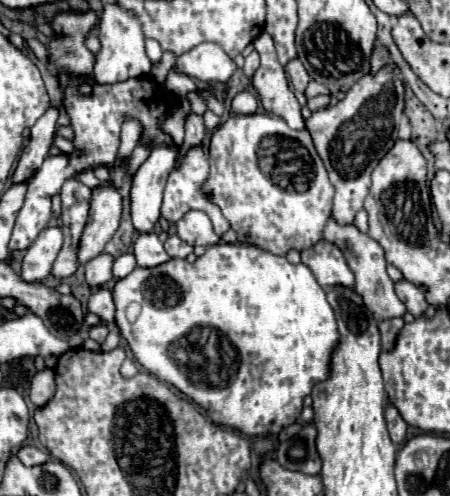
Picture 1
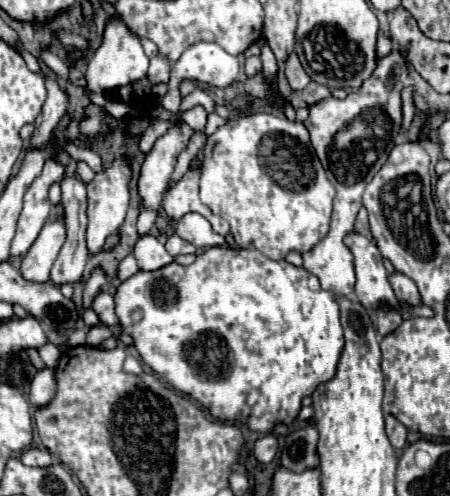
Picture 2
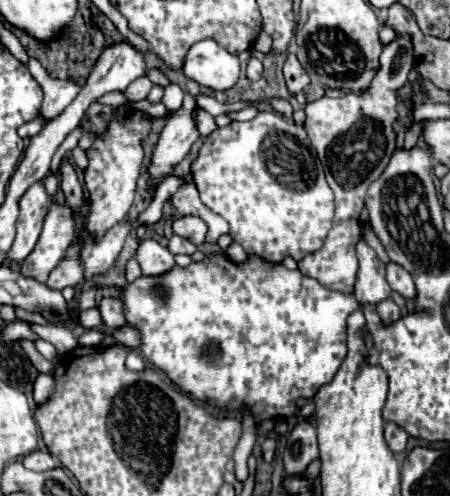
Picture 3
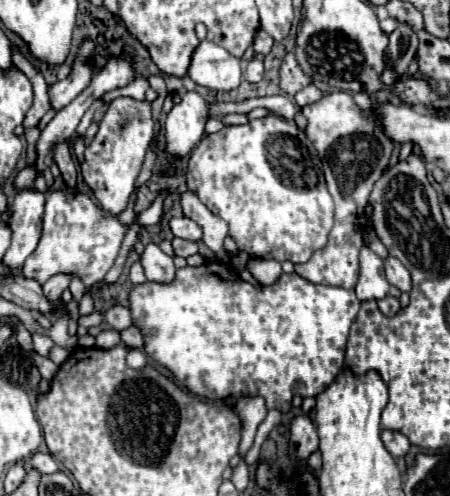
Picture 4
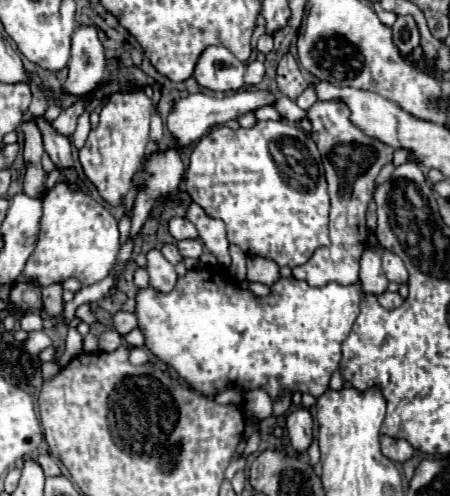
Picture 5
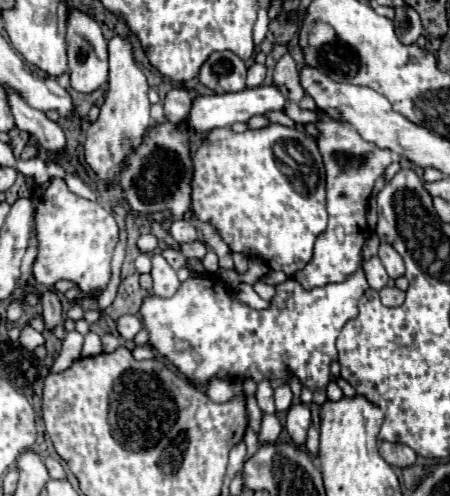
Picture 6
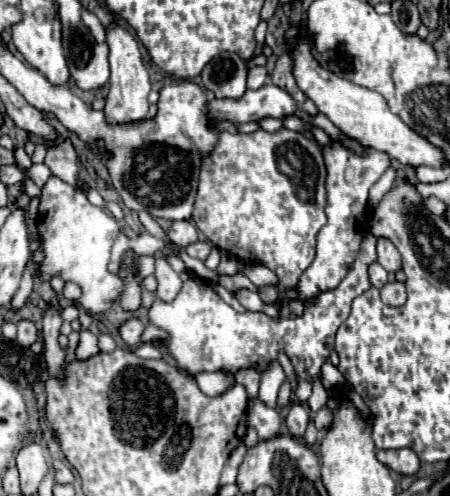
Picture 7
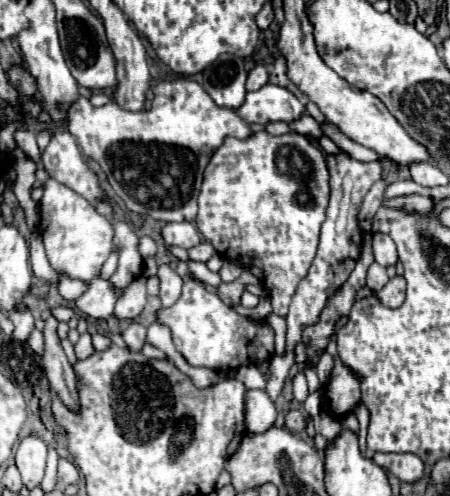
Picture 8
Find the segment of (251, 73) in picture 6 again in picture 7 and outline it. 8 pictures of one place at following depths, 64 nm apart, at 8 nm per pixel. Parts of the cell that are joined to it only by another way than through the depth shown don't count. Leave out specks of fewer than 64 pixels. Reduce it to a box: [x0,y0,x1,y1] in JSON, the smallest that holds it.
[248,66,266,88]

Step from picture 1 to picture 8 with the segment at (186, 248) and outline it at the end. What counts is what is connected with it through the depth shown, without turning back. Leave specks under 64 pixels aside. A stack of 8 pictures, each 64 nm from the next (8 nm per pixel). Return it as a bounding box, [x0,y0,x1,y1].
[188,242,214,262]

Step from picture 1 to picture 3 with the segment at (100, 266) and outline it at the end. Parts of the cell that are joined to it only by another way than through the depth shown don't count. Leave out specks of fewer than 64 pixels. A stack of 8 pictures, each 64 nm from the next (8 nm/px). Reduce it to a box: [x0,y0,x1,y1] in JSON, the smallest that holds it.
[80,288,96,310]

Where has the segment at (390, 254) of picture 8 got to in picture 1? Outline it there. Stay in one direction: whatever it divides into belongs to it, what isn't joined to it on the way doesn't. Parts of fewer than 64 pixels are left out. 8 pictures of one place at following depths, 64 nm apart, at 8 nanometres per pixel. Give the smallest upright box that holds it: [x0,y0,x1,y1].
[396,280,430,318]

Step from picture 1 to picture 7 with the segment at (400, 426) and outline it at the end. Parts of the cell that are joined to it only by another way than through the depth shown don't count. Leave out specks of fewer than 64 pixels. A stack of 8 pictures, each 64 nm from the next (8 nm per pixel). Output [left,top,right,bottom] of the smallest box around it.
[378,448,420,474]

